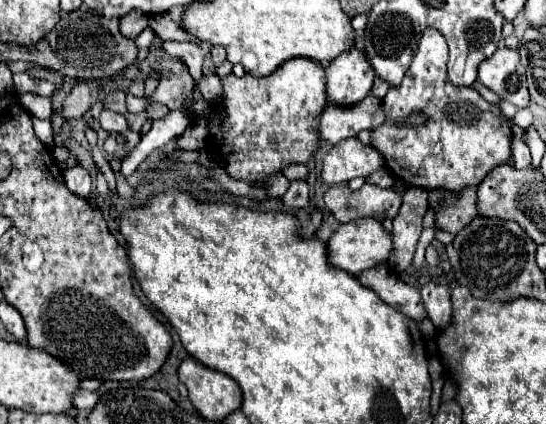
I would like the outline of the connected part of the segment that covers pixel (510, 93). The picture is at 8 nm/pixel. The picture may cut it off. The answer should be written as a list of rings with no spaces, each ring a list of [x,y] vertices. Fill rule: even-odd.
[[[501,47],[493,57],[485,59],[479,67],[479,81],[519,109],[529,105],[525,67],[521,65],[519,53],[515,49]]]

